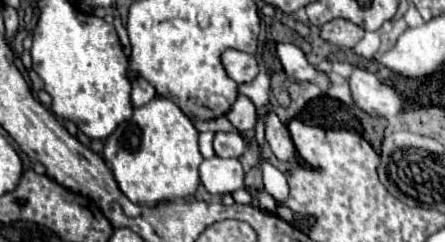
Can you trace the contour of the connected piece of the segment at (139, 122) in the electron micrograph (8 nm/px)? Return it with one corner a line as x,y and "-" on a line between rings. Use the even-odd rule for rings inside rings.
152,99
150,103
138,107
132,117
116,127
116,131
104,143
104,159
110,163
114,179
122,193
132,203
142,203
148,207
156,207
158,203
166,203
172,199
184,199
194,195
198,189
198,165
202,163
202,155
198,151
198,131
194,123
180,111
176,103
170,99

